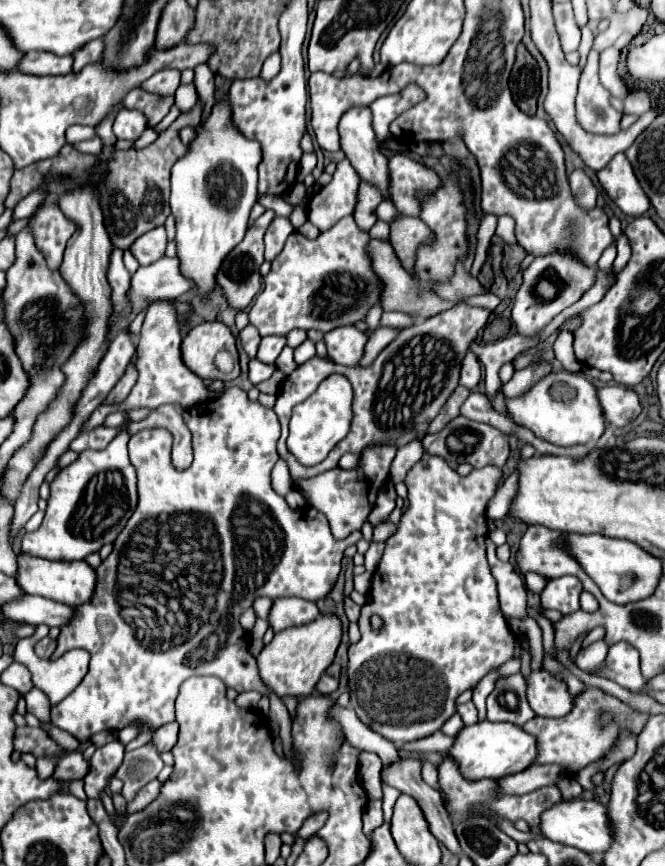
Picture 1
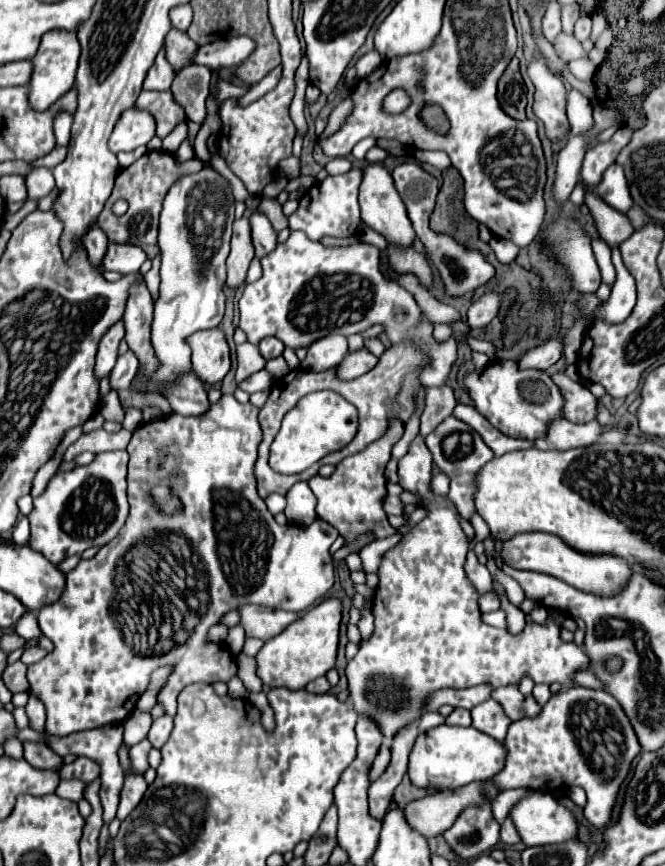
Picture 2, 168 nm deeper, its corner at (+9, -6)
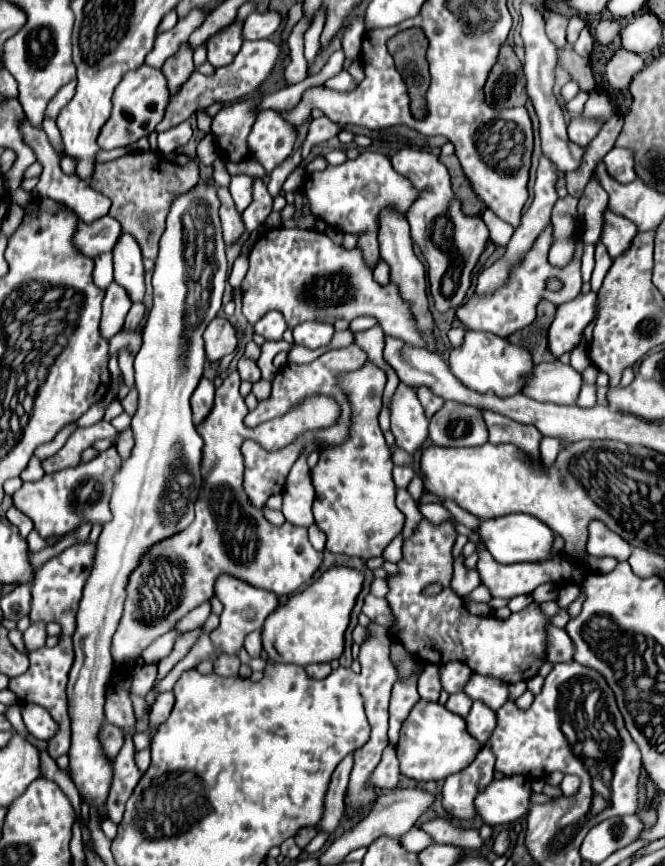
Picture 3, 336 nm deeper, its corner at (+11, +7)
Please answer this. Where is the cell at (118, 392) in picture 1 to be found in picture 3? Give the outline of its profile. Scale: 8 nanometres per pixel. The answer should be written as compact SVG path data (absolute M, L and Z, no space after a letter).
M143 301L135 303L135 305L129 309L129 313L127 313L125 327L129 327L129 329L135 329L135 327L139 327L139 323L141 323L141 319L143 319L145 311L147 311L147 307L145 307L145 303L143 303Z

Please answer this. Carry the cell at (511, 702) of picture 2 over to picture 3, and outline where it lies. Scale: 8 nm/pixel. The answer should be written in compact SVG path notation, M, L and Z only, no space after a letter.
M477 673L469 677L463 691L467 697L471 697L471 701L481 701L493 711L497 711L509 697L509 689L503 681L497 681L495 677L477 675Z

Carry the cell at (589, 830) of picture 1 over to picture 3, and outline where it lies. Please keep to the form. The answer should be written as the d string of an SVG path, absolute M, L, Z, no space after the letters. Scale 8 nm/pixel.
M509 775L491 781L477 797L475 797L475 811L483 819L483 823L507 825L511 821L527 817L531 803L531 783L523 775Z

